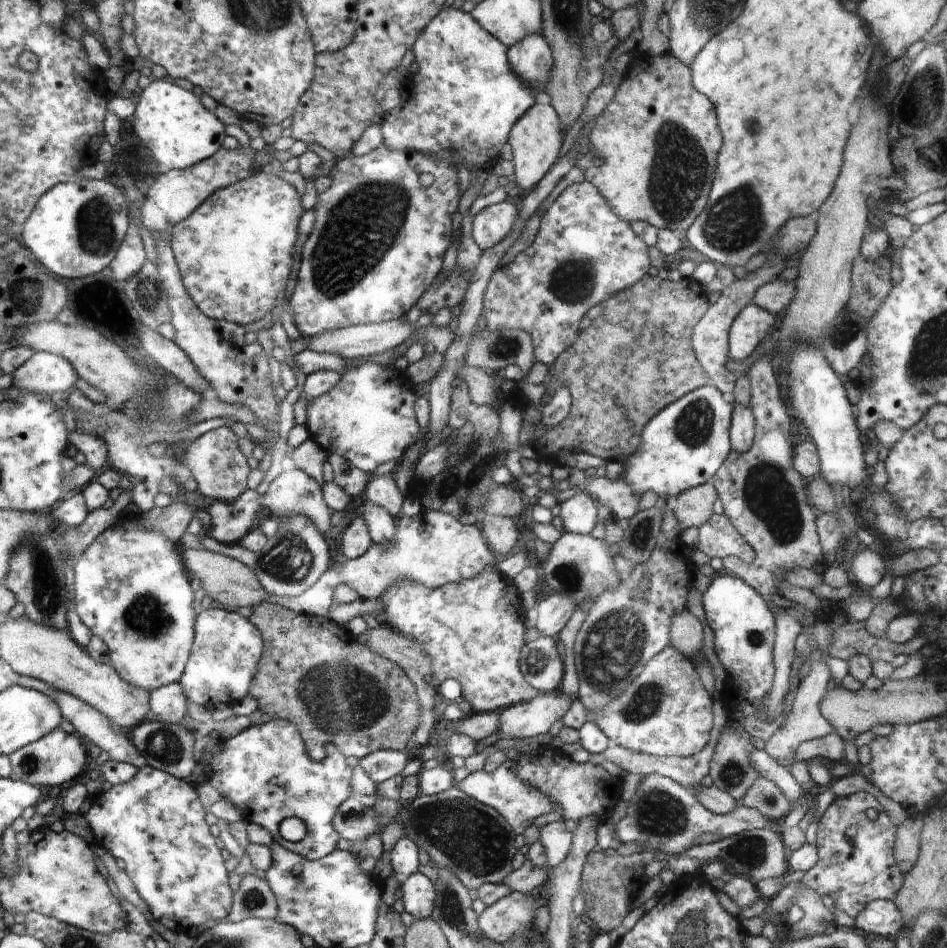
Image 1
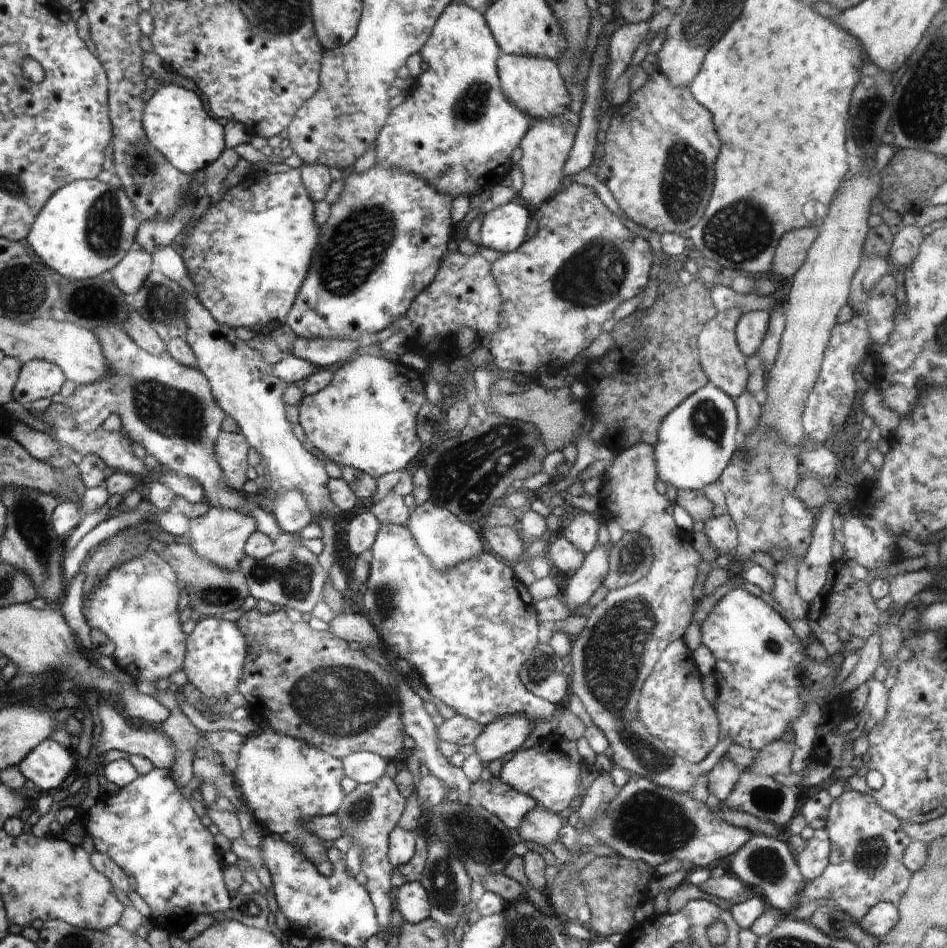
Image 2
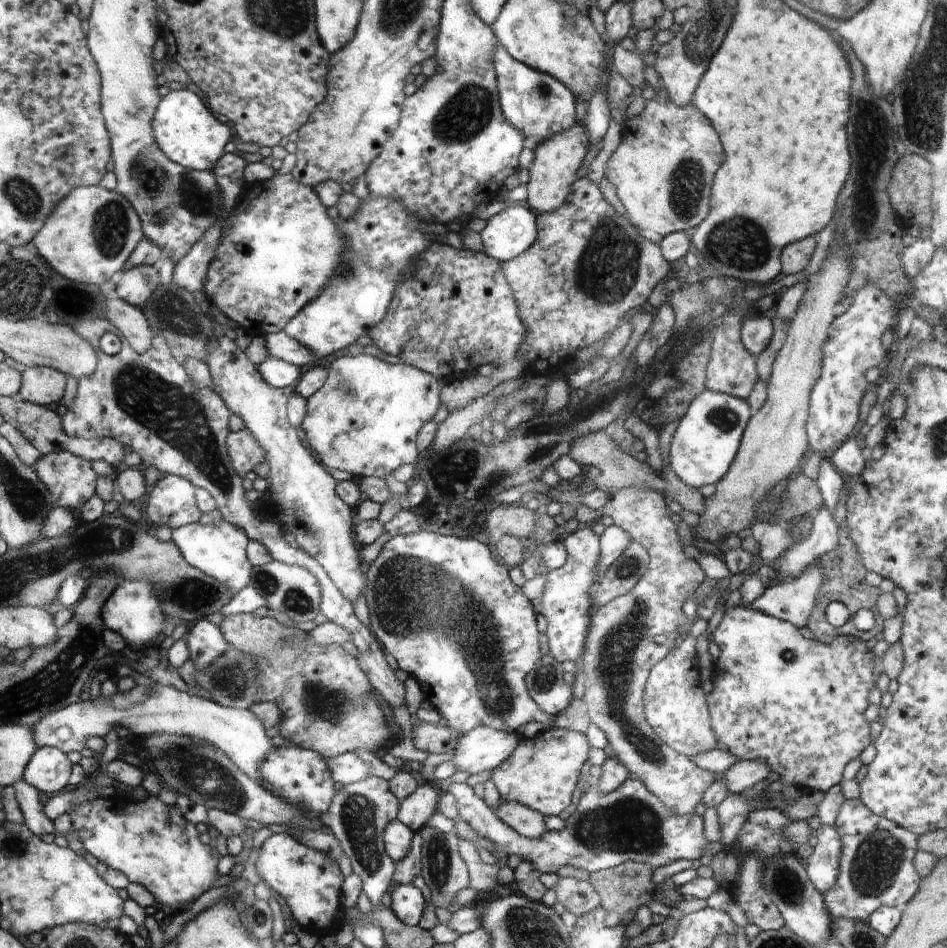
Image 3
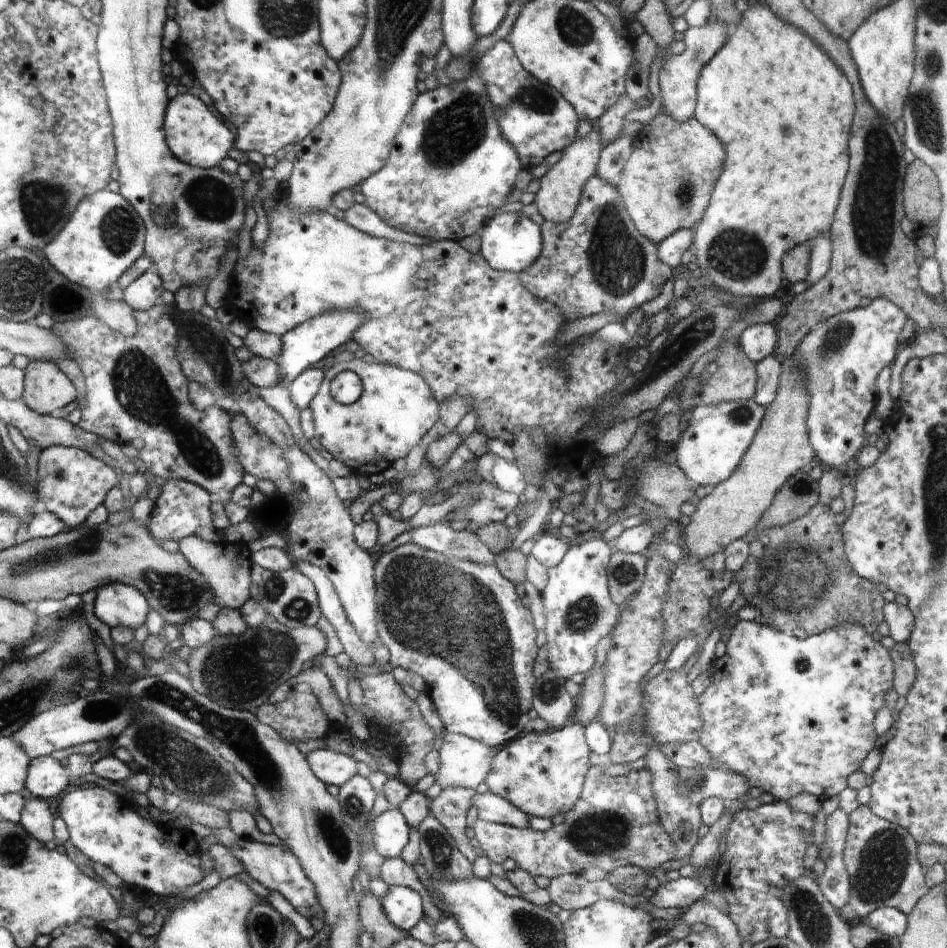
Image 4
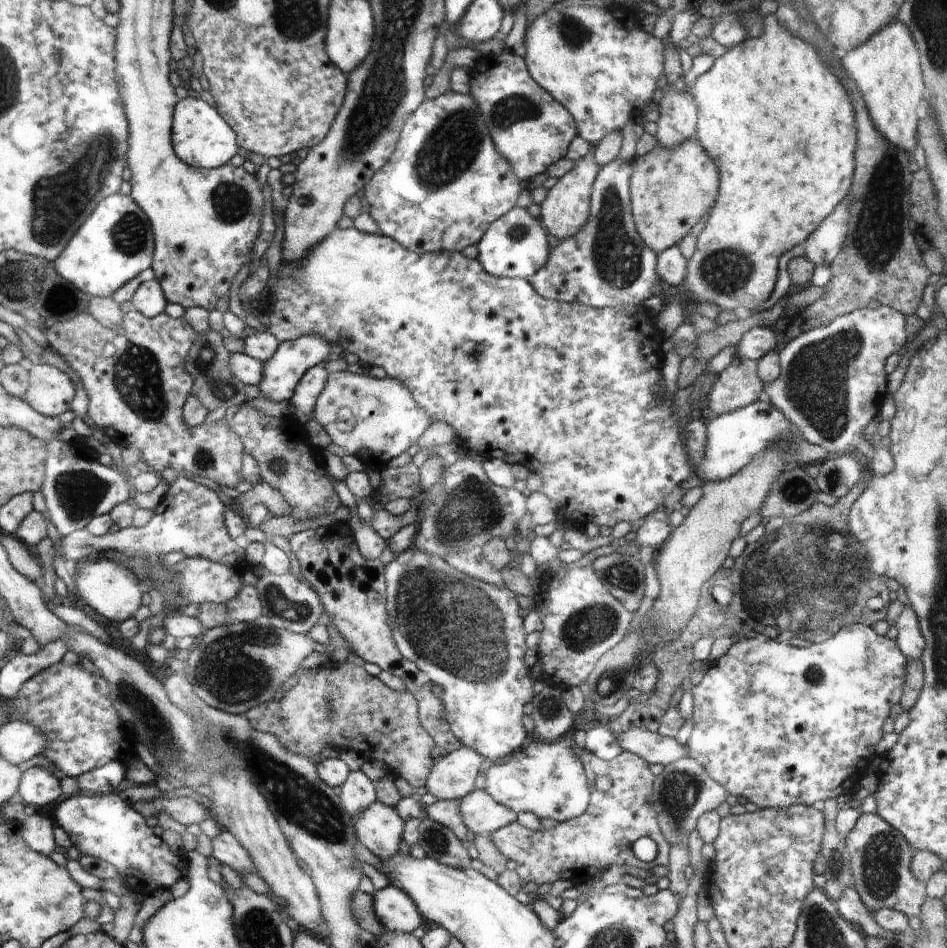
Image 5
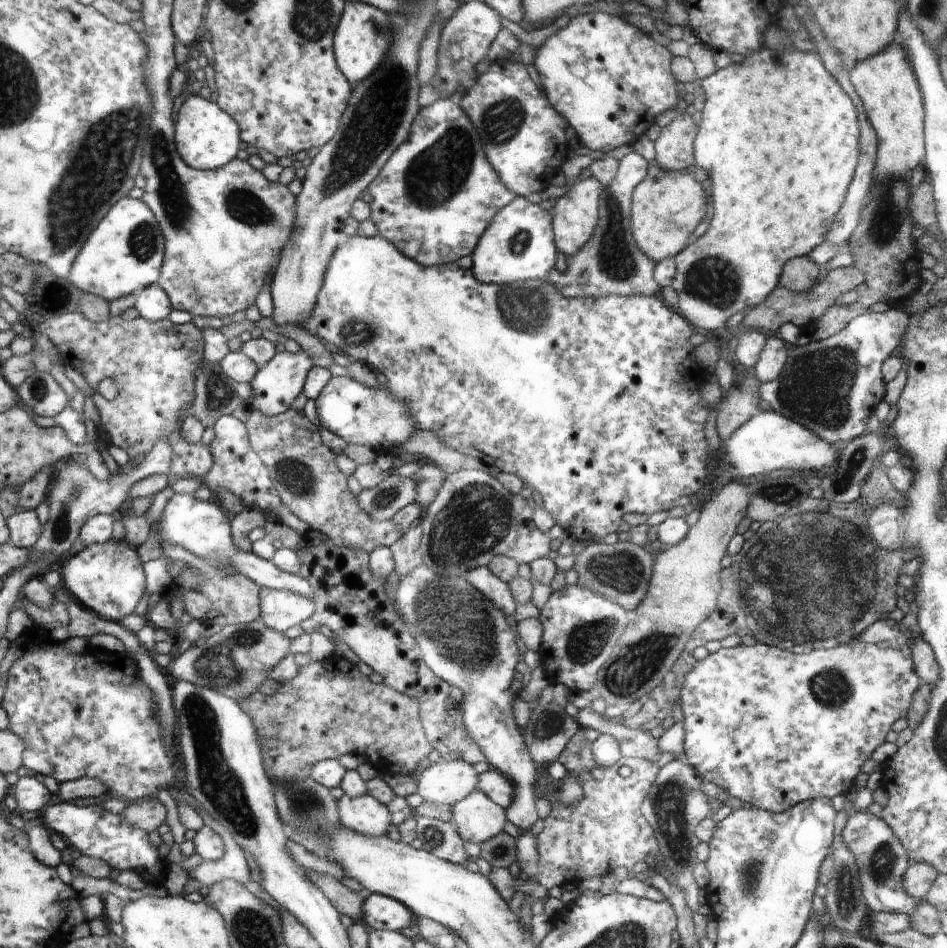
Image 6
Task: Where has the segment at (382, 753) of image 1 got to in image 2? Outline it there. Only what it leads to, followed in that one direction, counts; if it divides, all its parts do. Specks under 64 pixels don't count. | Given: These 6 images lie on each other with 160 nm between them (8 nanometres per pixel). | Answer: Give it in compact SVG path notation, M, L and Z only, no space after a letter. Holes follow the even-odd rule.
M354 751L343 758L344 772L357 784L371 783L385 774L389 761L368 751Z

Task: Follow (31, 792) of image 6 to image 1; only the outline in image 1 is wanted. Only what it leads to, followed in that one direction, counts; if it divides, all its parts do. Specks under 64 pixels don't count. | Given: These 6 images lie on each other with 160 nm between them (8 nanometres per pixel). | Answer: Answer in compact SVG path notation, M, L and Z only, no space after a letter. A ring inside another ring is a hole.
M52 731L50 735L43 736L26 747L8 756L12 763L14 776L22 778L24 783L39 786L62 786L64 782L74 781L80 776L84 764L86 764L86 750L82 742L72 734L65 731Z

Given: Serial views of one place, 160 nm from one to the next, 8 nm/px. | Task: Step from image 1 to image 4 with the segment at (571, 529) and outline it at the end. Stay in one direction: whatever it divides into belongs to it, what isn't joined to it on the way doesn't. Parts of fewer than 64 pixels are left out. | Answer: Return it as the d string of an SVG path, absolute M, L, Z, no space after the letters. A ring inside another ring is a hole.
M603 539L584 541L577 546L569 546L560 564L548 569L546 585L540 591L546 615L545 632L550 653L550 668L556 672L556 676L562 676L566 680L578 673L588 676L596 663L598 642L608 637L612 628L616 628L616 624L620 622L620 607L612 602L608 592L607 567L612 554L610 543Z

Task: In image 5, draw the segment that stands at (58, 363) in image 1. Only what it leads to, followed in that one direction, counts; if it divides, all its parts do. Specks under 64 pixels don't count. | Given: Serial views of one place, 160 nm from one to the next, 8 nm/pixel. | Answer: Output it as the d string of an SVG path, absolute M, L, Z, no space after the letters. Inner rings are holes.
M44 363L33 364L28 370L28 380L25 402L30 408L50 418L59 417L62 412L70 410L74 384L64 372Z

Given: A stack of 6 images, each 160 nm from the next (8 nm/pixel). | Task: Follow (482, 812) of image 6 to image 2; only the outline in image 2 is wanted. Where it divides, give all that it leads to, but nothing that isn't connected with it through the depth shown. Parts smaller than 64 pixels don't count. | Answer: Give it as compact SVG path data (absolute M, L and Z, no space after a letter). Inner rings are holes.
M536 805L526 813L517 832L525 842L532 841L547 847L559 839L562 819L558 814Z

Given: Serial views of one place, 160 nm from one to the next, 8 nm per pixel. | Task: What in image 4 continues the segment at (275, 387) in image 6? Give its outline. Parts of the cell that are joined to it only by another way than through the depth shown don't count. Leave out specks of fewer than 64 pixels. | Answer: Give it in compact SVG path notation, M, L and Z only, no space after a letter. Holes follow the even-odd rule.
M330 310L324 312L308 322L300 324L297 328L292 328L287 335L282 336L282 352L278 356L278 366L280 374L284 376L279 386L288 388L288 384L307 371L308 368L314 367L314 364L323 360L330 352L346 347L347 343L355 335L356 330L364 324L364 314L358 310Z

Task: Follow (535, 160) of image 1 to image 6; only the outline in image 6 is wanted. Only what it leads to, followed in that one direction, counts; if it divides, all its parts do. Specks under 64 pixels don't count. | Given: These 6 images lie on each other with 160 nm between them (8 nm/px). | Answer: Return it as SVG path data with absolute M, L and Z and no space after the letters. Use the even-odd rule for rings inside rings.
M593 175L586 180L579 178L568 192L558 198L555 206L550 210L555 246L565 256L574 256L586 244L586 240L590 240L598 224L598 200L601 186L600 180L596 180Z

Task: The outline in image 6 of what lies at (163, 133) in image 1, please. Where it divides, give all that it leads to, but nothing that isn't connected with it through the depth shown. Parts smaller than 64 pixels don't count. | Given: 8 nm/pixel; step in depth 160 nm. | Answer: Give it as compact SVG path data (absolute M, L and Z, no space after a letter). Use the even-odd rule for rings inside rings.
M190 95L178 111L176 149L191 168L215 170L231 163L240 148L240 128L235 118L199 95Z

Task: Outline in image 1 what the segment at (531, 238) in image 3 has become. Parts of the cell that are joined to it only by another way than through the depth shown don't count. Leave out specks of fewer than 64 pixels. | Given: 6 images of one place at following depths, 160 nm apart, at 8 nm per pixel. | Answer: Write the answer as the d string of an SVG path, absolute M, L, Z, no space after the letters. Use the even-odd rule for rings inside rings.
M506 200L485 207L473 216L473 239L480 250L491 249L506 240L515 230L519 209Z

